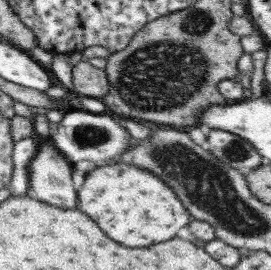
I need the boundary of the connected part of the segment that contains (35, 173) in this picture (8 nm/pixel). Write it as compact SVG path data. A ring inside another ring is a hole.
M49 139L38 144L36 155L28 164L29 184L26 195L38 201L74 209L76 191L72 185L72 163Z

